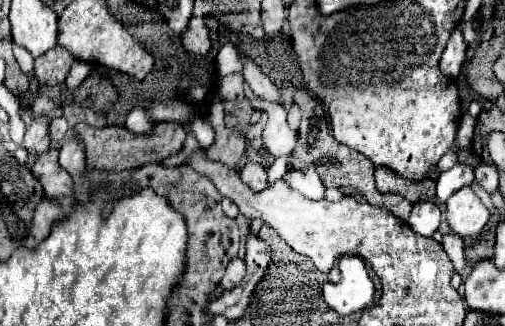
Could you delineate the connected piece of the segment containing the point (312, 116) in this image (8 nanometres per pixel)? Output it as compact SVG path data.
M299 88L295 92L295 104L301 108L301 124L297 130L297 146L291 152L291 156L287 158L287 170L307 170L307 168L315 168L321 182L327 188L343 188L343 186L353 186L357 188L369 204L379 206L379 208L387 208L393 216L397 216L399 220L407 220L411 214L411 202L405 200L399 194L379 194L379 190L375 188L375 178L373 178L373 170L375 166L371 164L371 160L367 160L367 156L363 156L357 150L347 148L345 144L337 142L331 134L329 128L329 120L325 114L325 106L323 102L319 102L317 98L313 98L307 90Z

